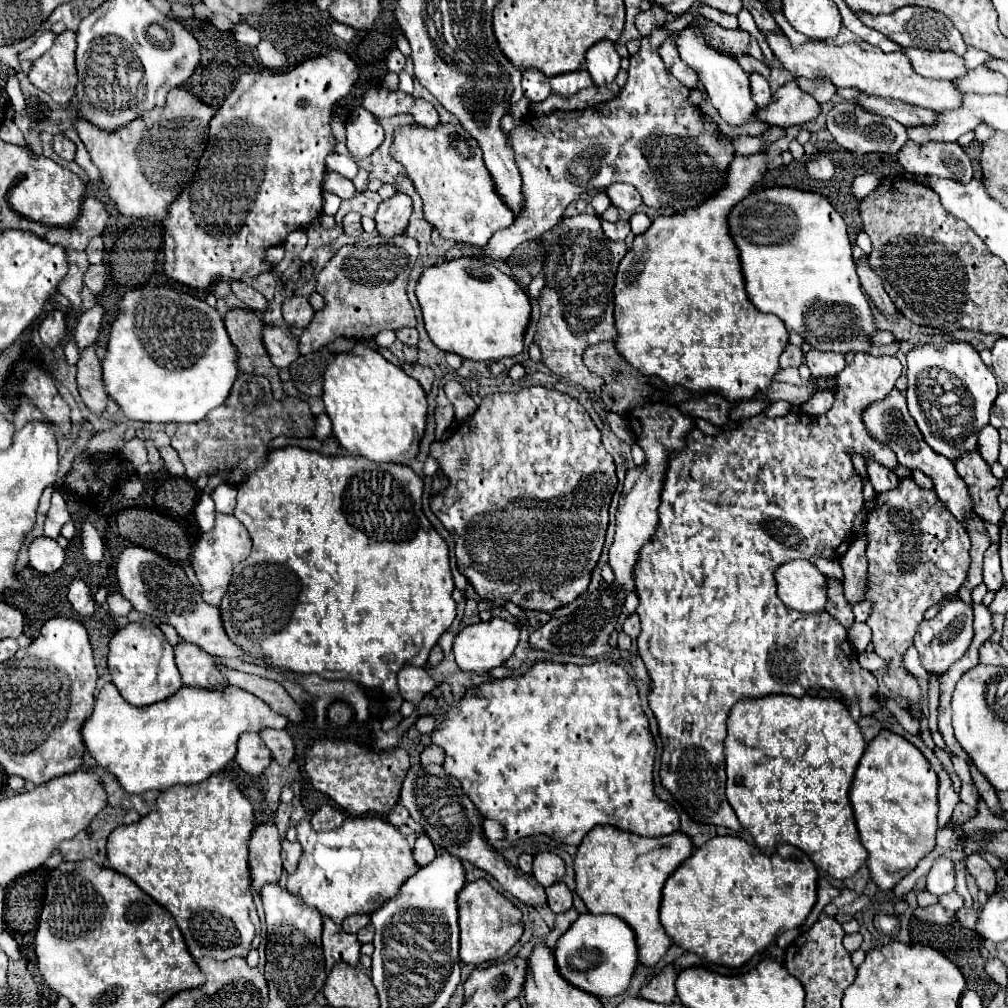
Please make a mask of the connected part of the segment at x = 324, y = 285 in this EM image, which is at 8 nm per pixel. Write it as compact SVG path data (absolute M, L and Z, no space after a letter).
M372 234L364 240L342 246L318 274L316 292L324 298L324 310L314 314L312 322L300 336L300 354L318 350L340 336L368 340L382 330L416 326L414 308L406 296L406 284L418 252L418 240L408 234Z

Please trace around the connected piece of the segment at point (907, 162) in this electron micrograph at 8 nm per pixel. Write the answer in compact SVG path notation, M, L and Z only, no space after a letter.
M908 140L894 156L906 172L916 176L952 178L956 182L972 180L972 164L956 142L914 144L914 140Z

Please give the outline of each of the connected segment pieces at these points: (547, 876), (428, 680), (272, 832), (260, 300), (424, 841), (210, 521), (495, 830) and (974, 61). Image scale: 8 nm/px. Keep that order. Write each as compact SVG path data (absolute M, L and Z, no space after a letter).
M538 852L534 856L534 864L532 864L532 876L542 884L542 886L550 886L562 880L564 876L564 860L554 854L554 852Z
M404 666L398 673L398 688L399 692L402 695L403 699L409 702L412 702L415 707L418 705L422 698L436 686L434 678L426 672L423 668L413 667L413 666Z
M260 824L250 840L250 878L252 888L260 892L264 884L278 884L282 874L280 836L274 824Z
M232 282L232 292L250 308L250 310L268 310L268 300L258 292L254 290L252 286L244 284L244 282Z
M420 834L416 838L416 846L414 846L414 860L418 866L424 866L428 862L432 862L436 858L436 848L432 844L432 840L426 834Z
M202 494L200 502L196 504L194 508L194 514L196 514L196 520L198 520L198 526L206 532L210 528L214 528L214 520L216 520L216 510L214 510L214 502L208 494Z
M484 820L484 834L488 840L502 840L504 832L500 824L494 824L494 820Z
M968 48L966 54L964 54L964 60L966 60L966 64L968 64L968 70L984 64L986 58L988 58L988 54L982 52L982 50L978 50L978 48Z

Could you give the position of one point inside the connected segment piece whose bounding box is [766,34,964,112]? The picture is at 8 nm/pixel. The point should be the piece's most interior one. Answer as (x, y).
(859, 64)

